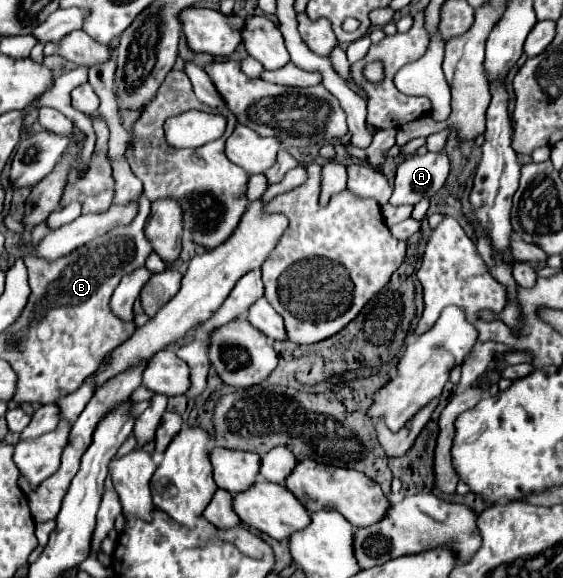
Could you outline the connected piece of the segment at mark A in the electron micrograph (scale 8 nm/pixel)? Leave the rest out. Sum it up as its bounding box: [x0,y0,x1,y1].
[389,153,449,205]

